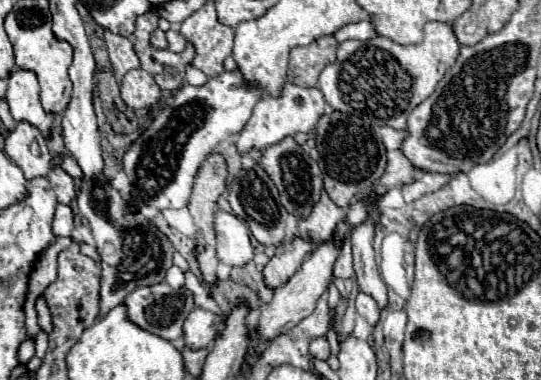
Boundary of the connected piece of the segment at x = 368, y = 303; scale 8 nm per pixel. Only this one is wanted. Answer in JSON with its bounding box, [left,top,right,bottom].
[356,291,380,325]

